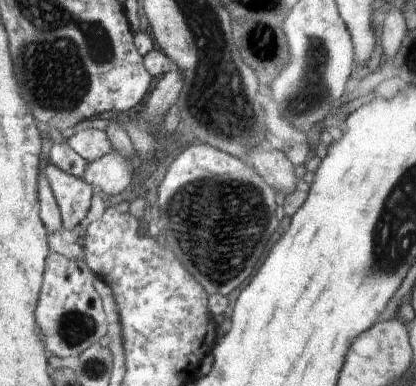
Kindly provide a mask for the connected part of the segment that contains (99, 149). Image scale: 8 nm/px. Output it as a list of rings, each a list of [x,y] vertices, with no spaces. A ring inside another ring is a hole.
[[[88,128],[76,131],[68,138],[67,144],[87,162],[102,157],[104,153],[113,151],[104,131]]]

